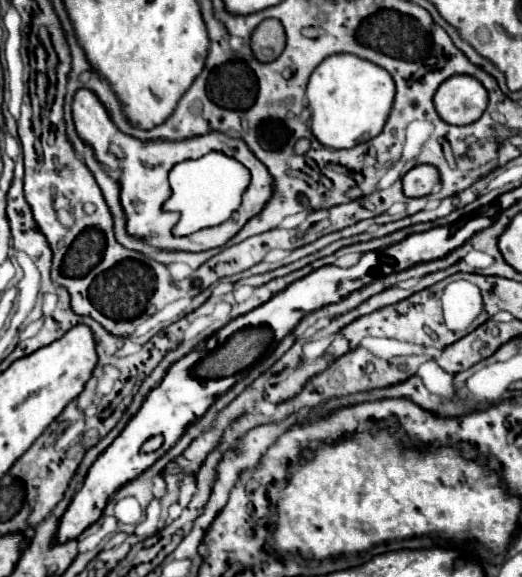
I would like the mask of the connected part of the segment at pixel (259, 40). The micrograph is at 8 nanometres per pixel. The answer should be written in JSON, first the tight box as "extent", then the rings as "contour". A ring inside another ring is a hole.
{"extent":[251,19,285,63],"contour":[[[265,19],[251,35],[251,49],[259,63],[275,61],[285,47],[285,31],[277,19]]]}

